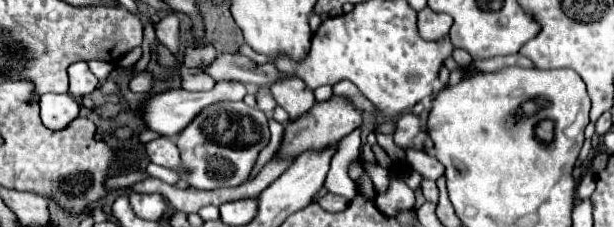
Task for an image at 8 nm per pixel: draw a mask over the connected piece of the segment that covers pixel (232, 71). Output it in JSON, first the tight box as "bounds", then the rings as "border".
{"bounds":[201,54,287,86],"border":[[[219,54],[209,66],[203,66],[201,70],[209,74],[215,82],[237,80],[253,86],[271,86],[287,76],[279,72],[271,62],[259,66],[241,54]]]}

